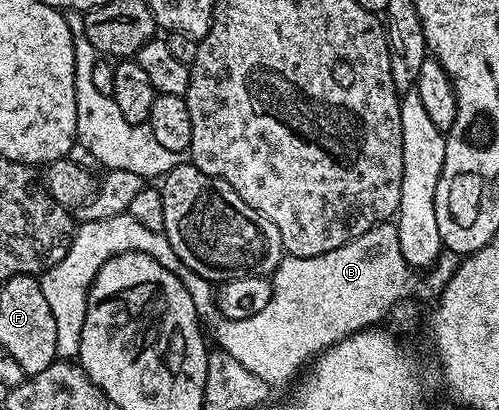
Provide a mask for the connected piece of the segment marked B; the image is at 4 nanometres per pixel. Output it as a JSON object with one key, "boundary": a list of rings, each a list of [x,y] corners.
{"boundary":[[[127,211],[112,215],[112,219],[81,222],[74,230],[74,239],[64,259],[41,274],[44,299],[52,310],[52,319],[56,319],[59,358],[77,358],[90,285],[100,267],[121,253],[143,253],[156,259],[160,267],[168,267],[168,271],[184,283],[188,295],[192,295],[192,307],[196,307],[199,322],[214,328],[217,348],[232,355],[232,359],[238,360],[252,371],[252,375],[264,379],[264,383],[272,387],[289,386],[314,356],[350,334],[377,326],[382,322],[380,320],[391,314],[394,306],[409,298],[406,296],[414,285],[414,273],[402,255],[400,241],[382,241],[382,229],[376,225],[364,235],[324,255],[283,254],[281,263],[270,277],[273,295],[267,306],[258,316],[233,321],[220,315],[212,282],[196,275],[196,271],[183,263],[180,255],[172,251],[172,243],[168,243],[165,233],[148,231],[148,227],[136,223]]]}

